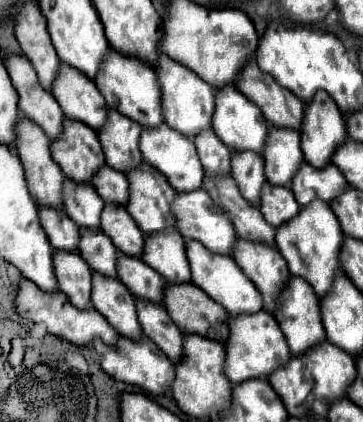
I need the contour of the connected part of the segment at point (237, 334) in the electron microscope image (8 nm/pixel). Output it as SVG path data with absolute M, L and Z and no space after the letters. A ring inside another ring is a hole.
M242 314L242 318L230 320L230 346L226 348L226 376L232 384L242 384L246 380L268 380L272 372L286 366L292 358L288 342L274 318L270 314Z

